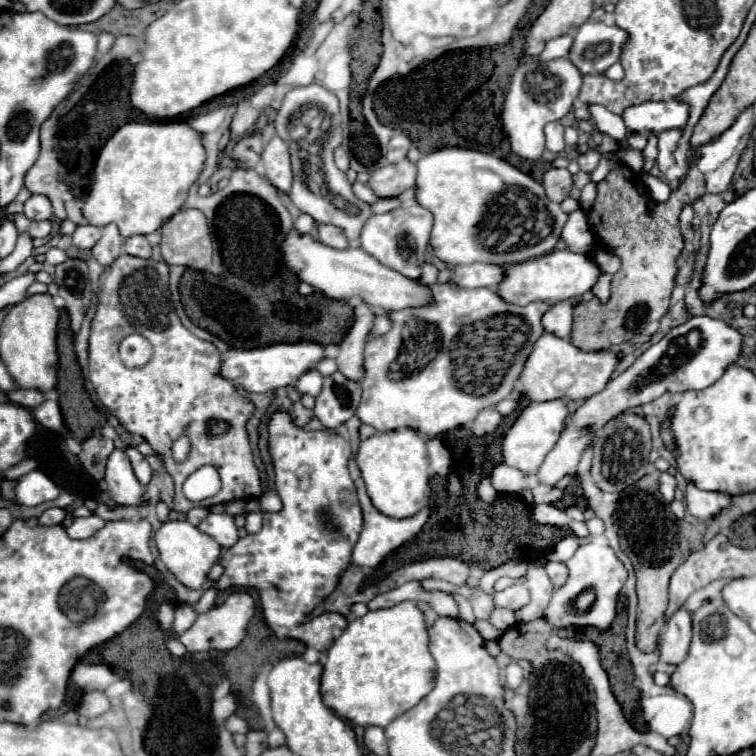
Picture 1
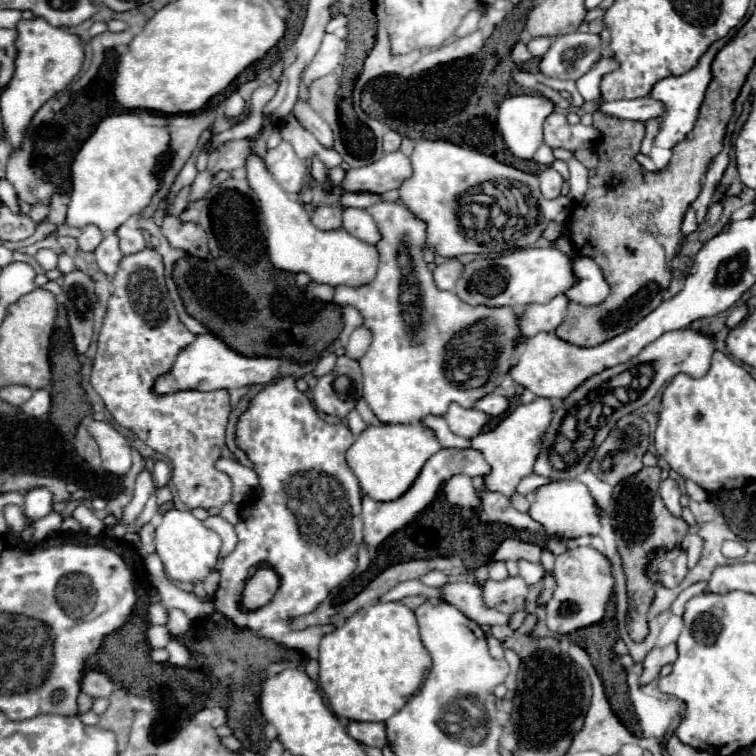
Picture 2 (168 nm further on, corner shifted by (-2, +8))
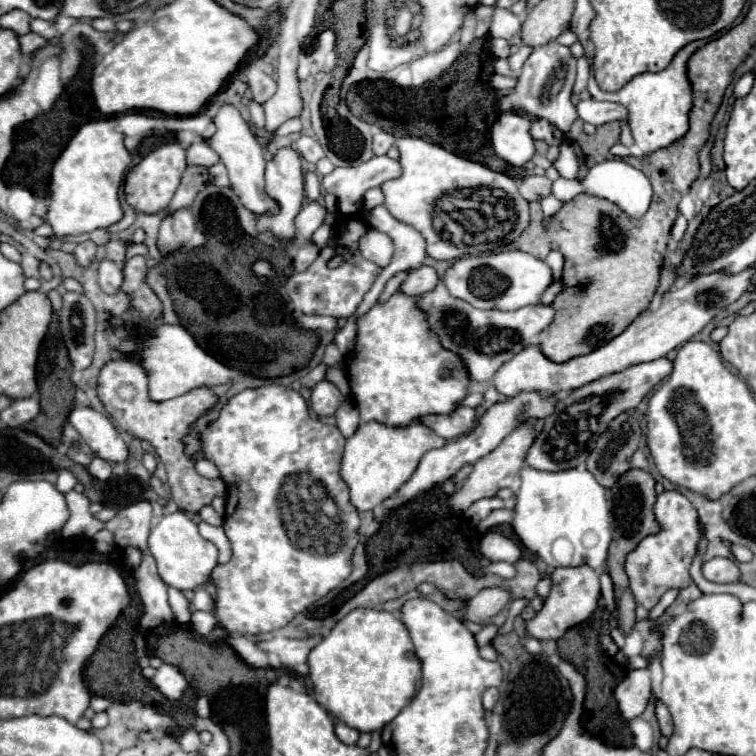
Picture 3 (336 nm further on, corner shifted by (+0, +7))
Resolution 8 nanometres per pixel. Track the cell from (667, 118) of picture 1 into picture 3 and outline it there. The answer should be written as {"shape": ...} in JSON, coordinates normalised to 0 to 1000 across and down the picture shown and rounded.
{"shape":[[[775,131],[762,139],[762,147],[770,160],[783,163],[783,165],[799,165],[807,160],[820,160],[831,155],[831,144],[820,136],[804,136],[804,134],[788,134],[788,131]]]}

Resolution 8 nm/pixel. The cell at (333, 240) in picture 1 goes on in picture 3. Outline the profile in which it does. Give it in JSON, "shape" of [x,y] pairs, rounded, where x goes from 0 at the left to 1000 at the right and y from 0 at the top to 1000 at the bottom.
{"shape":[[[413,266],[399,274],[399,279],[392,287],[392,306],[397,313],[410,313],[431,290],[431,274]]]}

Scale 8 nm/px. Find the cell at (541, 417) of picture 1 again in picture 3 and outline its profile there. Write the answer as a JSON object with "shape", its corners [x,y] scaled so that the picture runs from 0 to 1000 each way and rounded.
{"shape":[[[704,554],[698,557],[688,557],[683,560],[680,570],[651,597],[646,599],[643,604],[638,604],[635,610],[627,612],[624,618],[624,626],[619,628],[619,634],[614,636],[611,647],[606,647],[598,657],[595,657],[595,671],[598,676],[611,676],[611,673],[619,673],[627,663],[638,660],[638,657],[651,657],[656,655],[661,647],[667,644],[683,644],[683,639],[688,636],[688,620],[693,615],[693,607],[696,607],[696,599],[698,594],[704,591],[709,581],[709,560]]]}

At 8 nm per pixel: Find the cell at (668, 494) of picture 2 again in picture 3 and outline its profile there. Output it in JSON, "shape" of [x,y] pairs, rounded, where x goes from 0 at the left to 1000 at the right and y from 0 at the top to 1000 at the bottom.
{"shape":[[[894,647],[878,649],[870,655],[865,679],[876,694],[876,702],[862,710],[849,713],[844,718],[844,724],[828,739],[828,761],[833,763],[833,779],[836,779],[844,800],[852,800],[854,806],[862,806],[884,779],[889,779],[889,776],[905,779],[915,771],[910,753],[918,739],[921,724],[923,724],[923,708],[926,708],[921,673]]]}

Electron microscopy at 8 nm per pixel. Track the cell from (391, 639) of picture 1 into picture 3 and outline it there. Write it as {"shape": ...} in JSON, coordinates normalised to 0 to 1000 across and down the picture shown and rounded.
{"shape":[[[468,806],[407,866],[415,925],[476,970],[503,967],[548,922],[558,885],[537,827],[513,808]]]}

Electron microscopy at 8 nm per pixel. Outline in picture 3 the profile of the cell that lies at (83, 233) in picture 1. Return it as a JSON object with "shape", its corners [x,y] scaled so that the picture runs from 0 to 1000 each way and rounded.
{"shape":[[[122,319],[103,321],[103,324],[101,324],[101,332],[98,332],[98,337],[101,337],[103,348],[106,348],[108,353],[114,353],[114,351],[119,351],[119,348],[124,345],[124,340],[127,340],[127,324],[124,324]]]}

